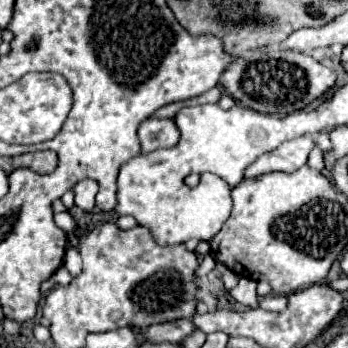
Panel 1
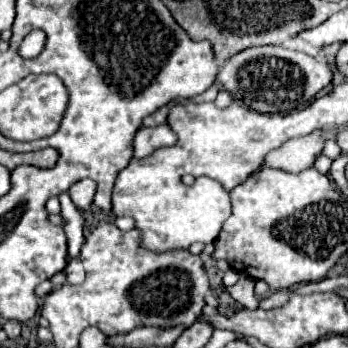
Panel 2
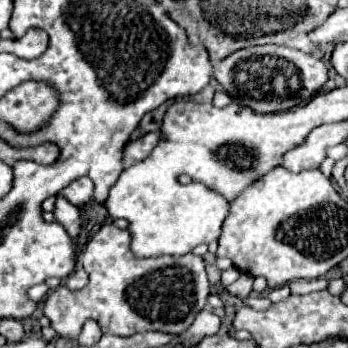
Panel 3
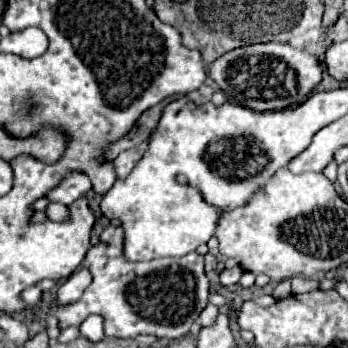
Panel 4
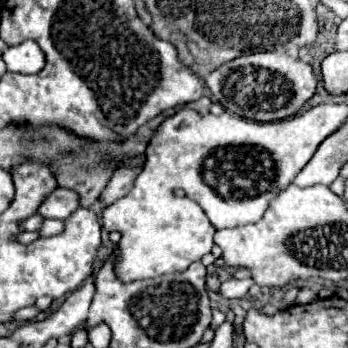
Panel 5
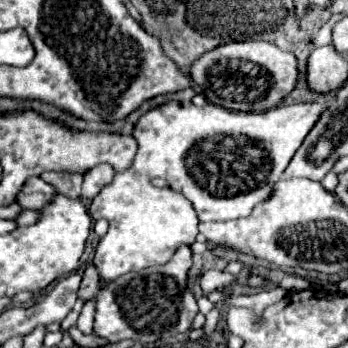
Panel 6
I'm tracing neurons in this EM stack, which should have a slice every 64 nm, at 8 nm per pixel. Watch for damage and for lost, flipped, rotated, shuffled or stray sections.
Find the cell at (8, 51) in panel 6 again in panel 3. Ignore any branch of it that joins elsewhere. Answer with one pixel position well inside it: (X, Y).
(34, 43)

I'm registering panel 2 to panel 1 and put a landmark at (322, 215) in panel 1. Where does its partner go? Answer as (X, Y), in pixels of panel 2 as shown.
(322, 215)

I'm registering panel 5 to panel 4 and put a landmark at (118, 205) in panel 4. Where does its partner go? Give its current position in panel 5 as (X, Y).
(121, 220)

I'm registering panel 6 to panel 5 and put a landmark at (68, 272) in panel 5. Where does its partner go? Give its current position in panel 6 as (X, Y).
(54, 262)

